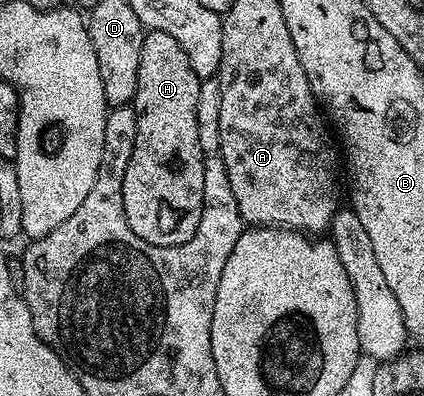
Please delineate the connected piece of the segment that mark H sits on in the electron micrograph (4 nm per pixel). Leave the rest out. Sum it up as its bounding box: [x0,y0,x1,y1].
[123,31,206,248]

